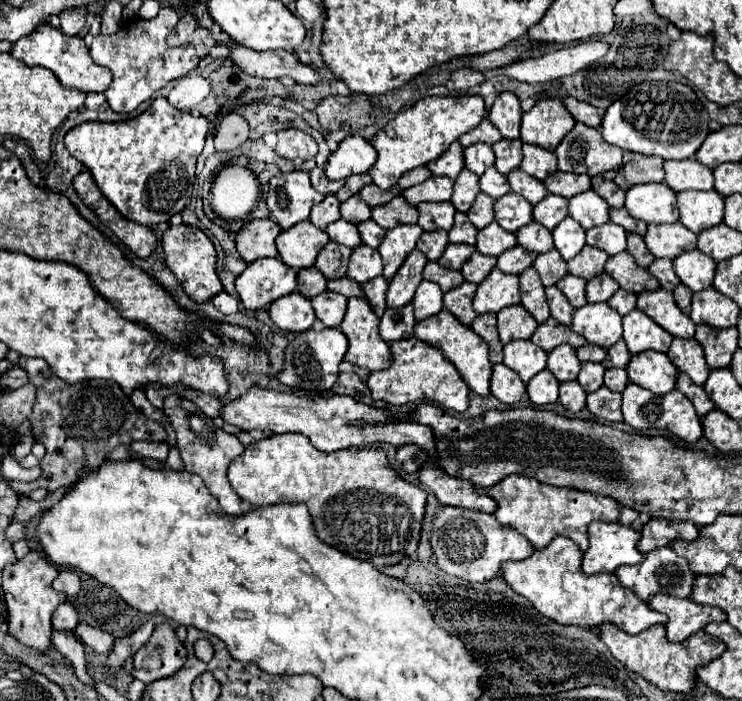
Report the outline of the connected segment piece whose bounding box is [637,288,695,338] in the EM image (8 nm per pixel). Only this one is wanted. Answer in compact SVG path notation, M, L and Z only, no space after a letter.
M663 288L653 292L641 292L637 296L637 308L643 310L651 320L655 320L671 336L693 338L695 334L693 320L679 310L679 306L673 300L673 294Z

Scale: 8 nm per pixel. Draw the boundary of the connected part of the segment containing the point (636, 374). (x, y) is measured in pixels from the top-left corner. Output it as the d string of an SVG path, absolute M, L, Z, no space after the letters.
M641 352L635 354L627 366L629 380L653 394L667 394L675 388L677 368L659 352Z

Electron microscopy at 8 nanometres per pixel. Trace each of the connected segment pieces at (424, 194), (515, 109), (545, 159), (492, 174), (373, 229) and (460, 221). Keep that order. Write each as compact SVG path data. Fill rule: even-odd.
M431 176L427 182L407 188L407 192L403 192L403 198L409 204L417 206L421 202L447 202L447 200L451 200L451 192L453 192L451 178Z
M501 92L489 110L489 120L499 128L503 138L509 140L519 138L521 116L523 110L519 106L519 98L513 92Z
M523 144L523 160L519 168L537 180L545 180L557 170L557 156L545 148Z
M491 166L491 168L485 170L485 174L479 178L479 186L481 186L481 192L485 192L487 196L491 196L493 200L505 196L511 190L509 184L507 184L507 176L499 174L495 166Z
M367 220L367 222L361 222L359 226L359 234L361 234L361 240L363 244L371 246L371 248L377 248L385 236L385 230L381 226L377 226L373 220Z
M457 212L455 214L455 224L449 230L449 242L475 246L475 236L477 236L477 228L467 220L467 214Z

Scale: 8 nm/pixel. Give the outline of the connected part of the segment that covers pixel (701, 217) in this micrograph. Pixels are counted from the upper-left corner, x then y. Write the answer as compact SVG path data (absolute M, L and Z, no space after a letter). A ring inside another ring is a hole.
M715 190L679 192L677 206L681 212L681 224L685 224L693 234L723 222L723 198Z

